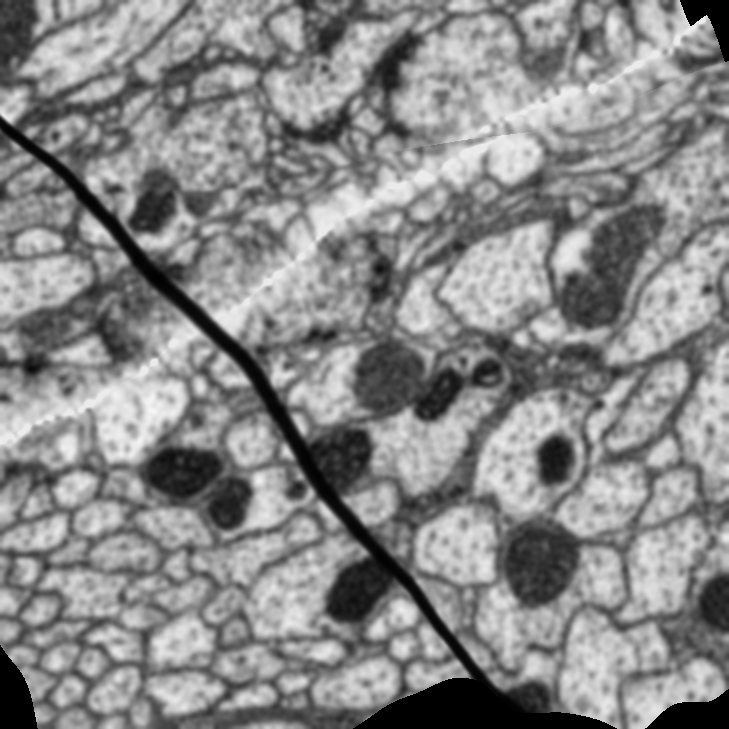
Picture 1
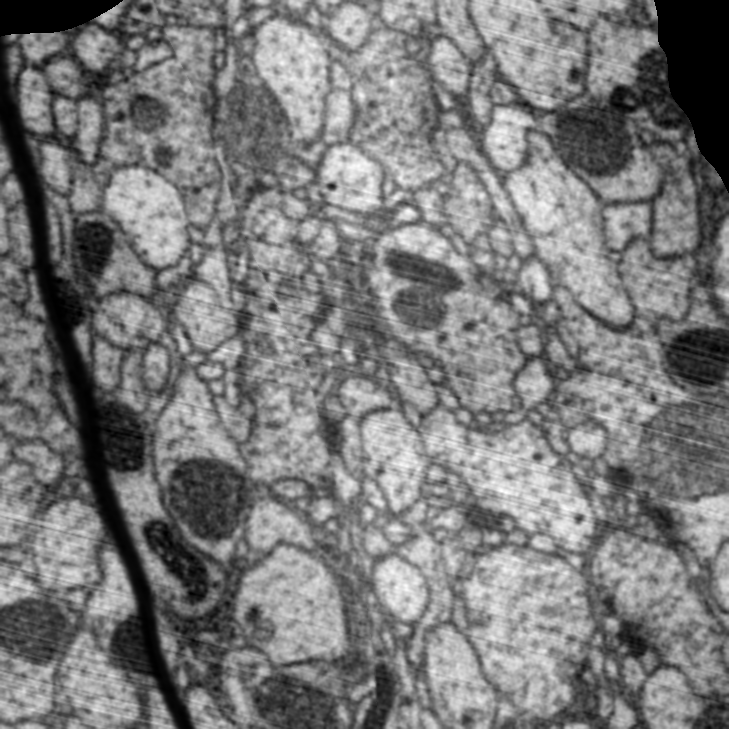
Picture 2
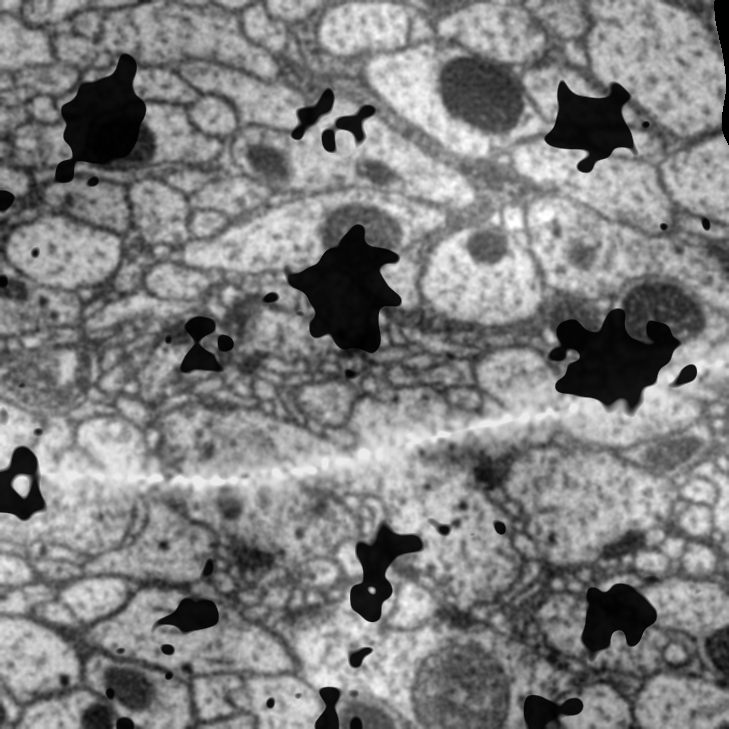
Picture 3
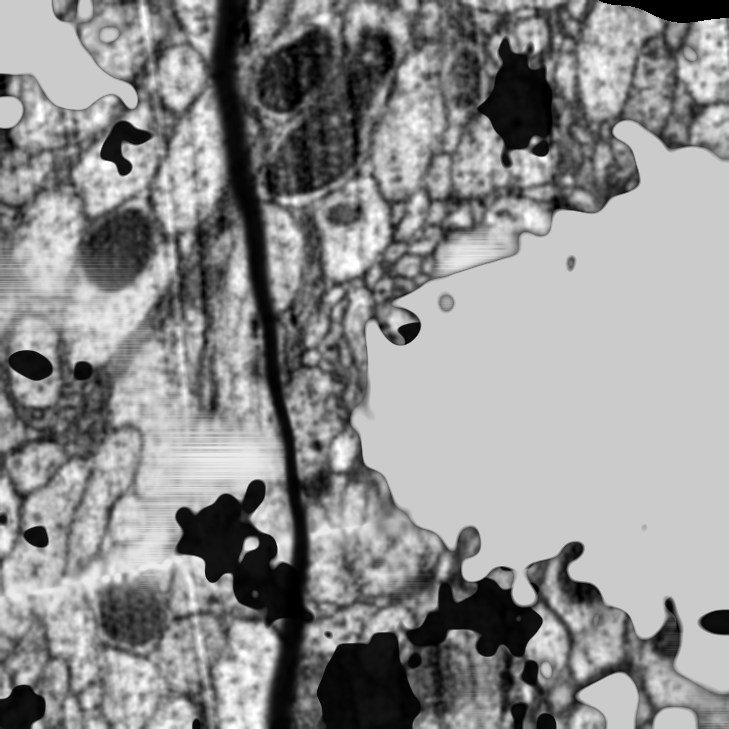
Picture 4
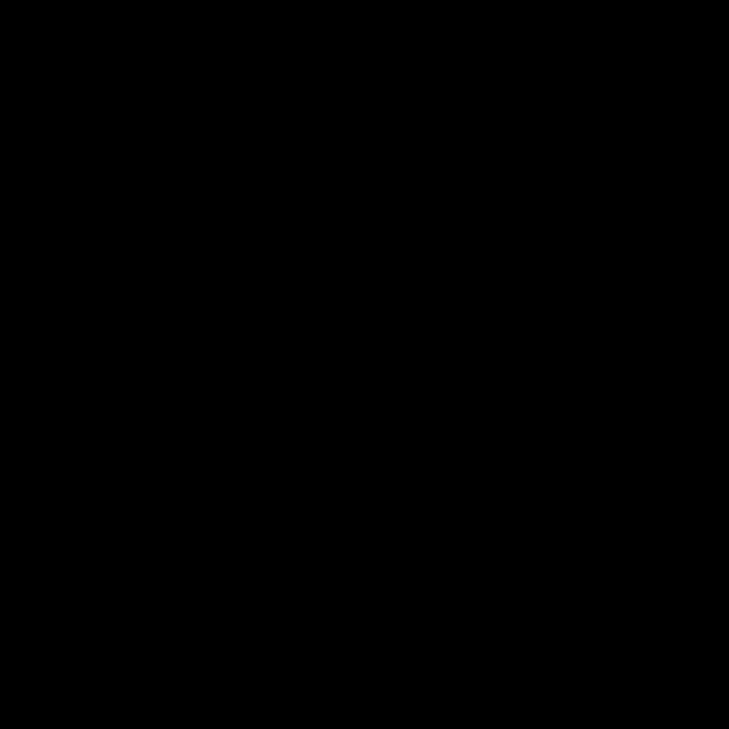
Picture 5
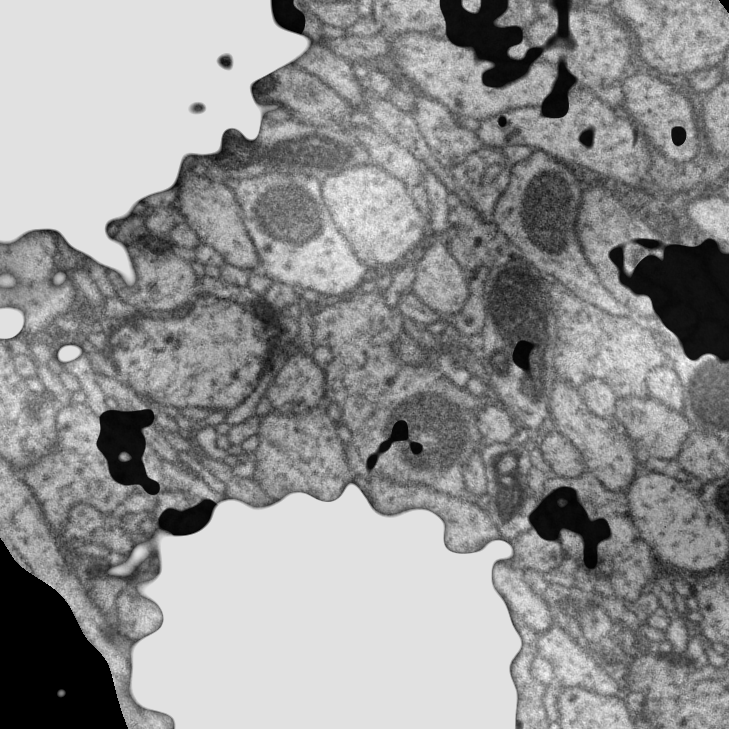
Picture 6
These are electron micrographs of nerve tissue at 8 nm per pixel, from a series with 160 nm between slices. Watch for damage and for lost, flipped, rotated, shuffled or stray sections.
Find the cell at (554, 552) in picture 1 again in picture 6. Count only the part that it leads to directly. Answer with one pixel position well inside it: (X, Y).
(686, 24)

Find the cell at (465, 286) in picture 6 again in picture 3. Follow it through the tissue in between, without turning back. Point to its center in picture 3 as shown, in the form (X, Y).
(396, 284)

